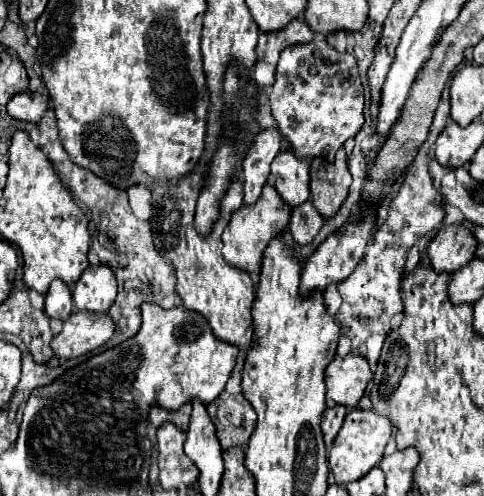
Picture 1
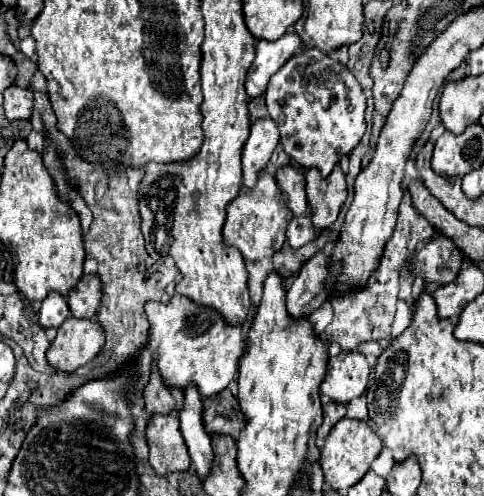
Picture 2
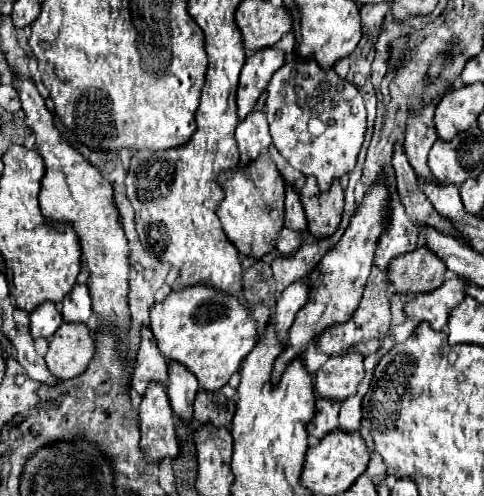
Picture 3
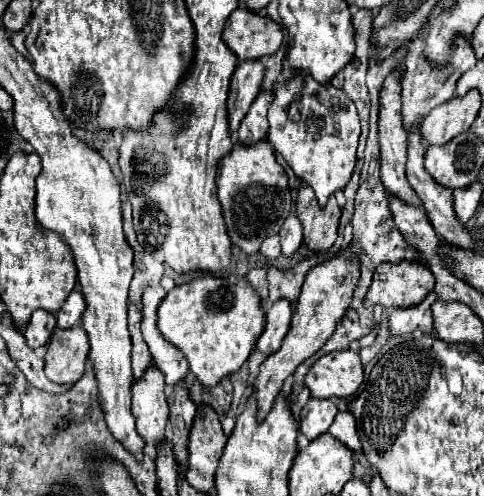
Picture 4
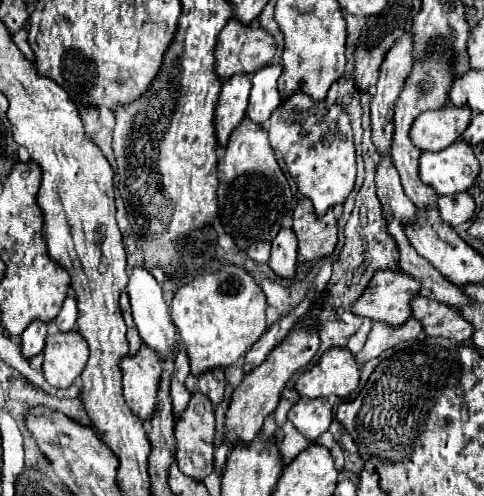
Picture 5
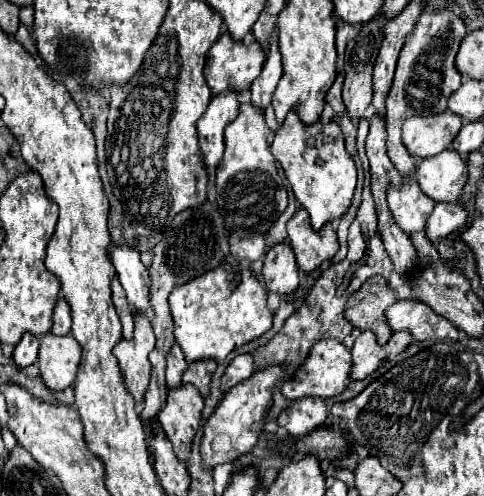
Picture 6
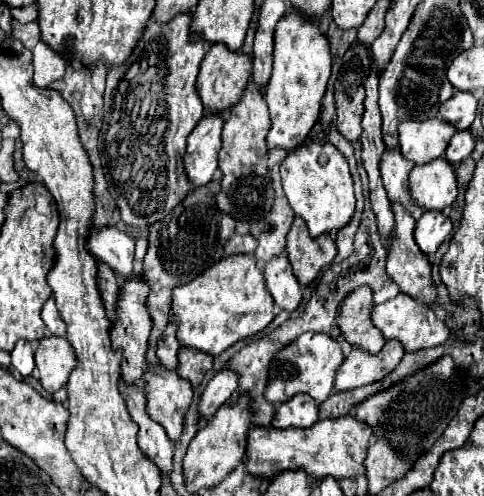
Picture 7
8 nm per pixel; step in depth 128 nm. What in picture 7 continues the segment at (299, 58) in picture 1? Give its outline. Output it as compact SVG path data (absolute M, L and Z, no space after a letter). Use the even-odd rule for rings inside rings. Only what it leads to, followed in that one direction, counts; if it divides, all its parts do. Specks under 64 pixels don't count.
M310 144L300 146L294 154L288 154L284 164L280 166L280 174L288 204L294 214L306 222L312 238L340 230L350 222L356 206L352 176L348 162L332 144L322 144L320 148L310 148Z

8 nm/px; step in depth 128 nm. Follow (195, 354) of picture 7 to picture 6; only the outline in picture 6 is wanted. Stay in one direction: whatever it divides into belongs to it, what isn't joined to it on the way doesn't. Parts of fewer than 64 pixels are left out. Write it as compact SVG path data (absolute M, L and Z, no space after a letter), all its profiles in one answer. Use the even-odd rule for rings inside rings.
M206 358L206 360L196 360L196 362L190 362L188 364L188 370L184 372L182 376L182 382L190 382L198 388L198 392L202 396L208 396L208 390L210 390L210 380L212 380L212 374L216 370L216 360L212 358Z

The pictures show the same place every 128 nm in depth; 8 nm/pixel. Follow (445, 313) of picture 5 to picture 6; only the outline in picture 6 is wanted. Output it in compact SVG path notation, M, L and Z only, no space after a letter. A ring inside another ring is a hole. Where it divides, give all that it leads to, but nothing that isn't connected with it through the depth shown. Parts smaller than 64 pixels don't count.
M396 300L384 312L392 330L408 330L416 342L432 338L458 340L458 328L416 300Z

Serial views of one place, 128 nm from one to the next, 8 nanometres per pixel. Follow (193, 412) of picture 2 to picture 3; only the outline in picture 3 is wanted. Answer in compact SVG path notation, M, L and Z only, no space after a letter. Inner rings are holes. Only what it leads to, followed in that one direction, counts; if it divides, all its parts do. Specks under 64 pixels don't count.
M168 362L166 392L174 412L192 422L192 400L198 392L196 376L192 376L192 372L188 372L188 368L184 368L180 362Z

